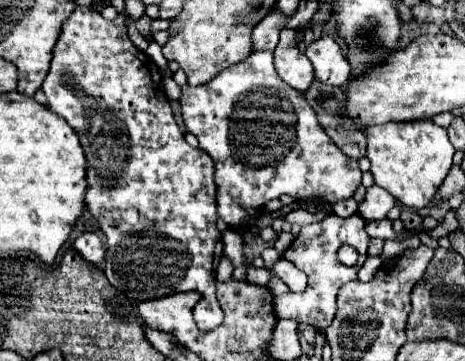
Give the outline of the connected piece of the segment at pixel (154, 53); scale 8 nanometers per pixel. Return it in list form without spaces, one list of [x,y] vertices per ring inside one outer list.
[[[155,41],[150,42],[150,45],[148,49],[146,50],[147,56],[157,64],[158,68],[162,68],[163,66],[166,66],[168,61],[164,57],[162,53],[162,47],[159,46]]]

